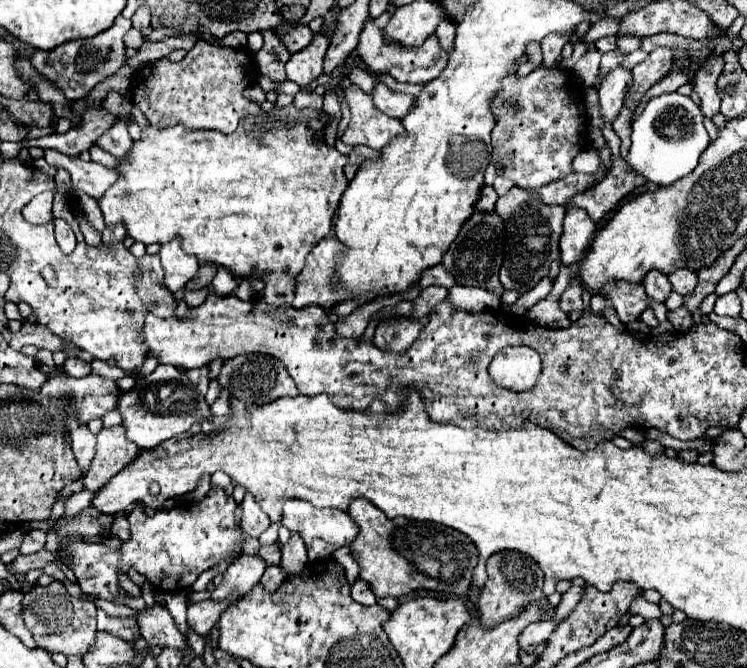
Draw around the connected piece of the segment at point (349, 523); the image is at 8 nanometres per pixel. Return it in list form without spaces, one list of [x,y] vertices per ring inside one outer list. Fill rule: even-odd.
[[[286,499],[284,507],[282,507],[282,525],[290,531],[300,533],[300,537],[306,543],[308,549],[308,559],[310,561],[320,561],[320,559],[328,559],[336,549],[346,547],[354,541],[354,537],[358,535],[358,525],[350,519],[350,515],[346,511],[338,511],[338,509],[318,509],[314,505],[310,505],[308,501],[302,499]]]

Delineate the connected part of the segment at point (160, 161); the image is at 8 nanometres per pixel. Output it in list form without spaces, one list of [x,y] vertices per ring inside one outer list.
[[[294,105],[290,107],[284,107],[284,109],[272,109],[272,111],[266,111],[266,113],[260,113],[258,117],[252,117],[250,121],[242,121],[238,125],[238,129],[230,135],[224,135],[224,133],[218,133],[218,131],[212,131],[212,129],[198,129],[198,131],[192,131],[192,129],[186,129],[182,123],[176,123],[172,127],[154,127],[154,125],[146,125],[146,129],[142,131],[142,137],[138,141],[134,141],[134,145],[130,147],[130,151],[124,155],[124,161],[116,167],[118,171],[118,181],[98,199],[98,205],[100,205],[100,211],[104,215],[104,221],[106,221],[106,227],[112,229],[114,225],[122,223],[126,227],[126,235],[132,237],[134,241],[140,241],[144,245],[150,245],[150,243],[168,243],[176,237],[182,239],[182,249],[186,253],[194,253],[202,263],[216,263],[220,267],[226,267],[230,269],[236,277],[253,277],[261,278],[265,282],[265,288],[261,292],[261,296],[258,301],[267,304],[290,304],[294,299],[294,291],[296,287],[296,278],[304,267],[304,261],[306,261],[306,255],[312,251],[312,247],[322,241],[328,233],[330,233],[330,225],[332,225],[332,217],[334,217],[334,211],[336,211],[336,205],[340,201],[340,195],[344,193],[348,181],[344,177],[344,165],[348,161],[346,155],[338,153],[336,149],[328,149],[326,145],[322,147],[316,147],[314,143],[314,133],[322,129],[322,123],[326,125],[326,121],[330,119],[330,115],[326,113],[318,113],[314,109],[304,109],[304,111],[296,111]]]

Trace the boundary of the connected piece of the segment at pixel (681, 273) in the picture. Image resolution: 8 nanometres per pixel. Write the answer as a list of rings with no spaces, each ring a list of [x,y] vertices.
[[[676,269],[674,273],[668,275],[672,289],[680,295],[688,295],[696,287],[696,273],[690,269]]]

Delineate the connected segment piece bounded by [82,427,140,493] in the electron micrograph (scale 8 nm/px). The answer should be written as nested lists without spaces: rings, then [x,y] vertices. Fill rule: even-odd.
[[[108,427],[96,435],[96,455],[84,475],[84,489],[98,493],[120,469],[124,469],[140,453],[138,445],[126,441],[124,429]]]

